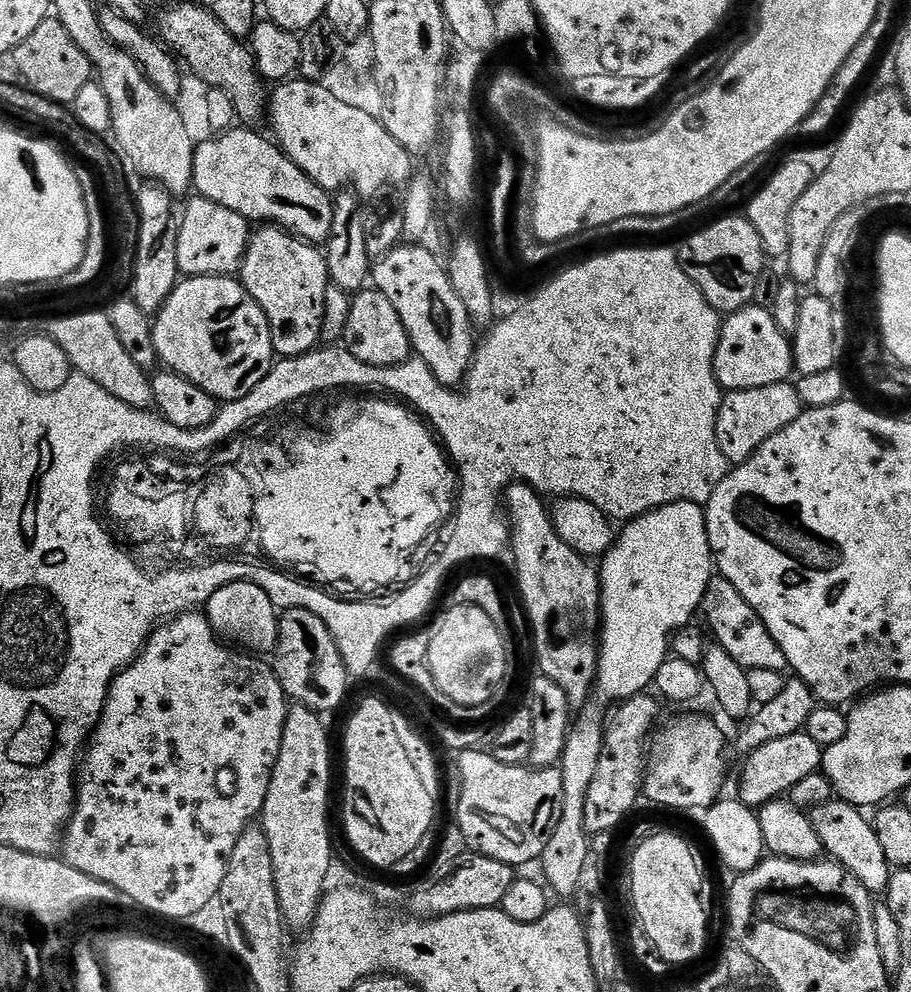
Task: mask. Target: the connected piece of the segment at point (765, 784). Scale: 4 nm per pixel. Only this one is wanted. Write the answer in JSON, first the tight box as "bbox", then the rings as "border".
{"bbox":[737,730,824,810],"border":[[[801,730],[793,735],[768,742],[745,757],[740,774],[737,799],[741,804],[756,810],[770,801],[787,795],[794,786],[811,779],[822,765],[824,748]]]}

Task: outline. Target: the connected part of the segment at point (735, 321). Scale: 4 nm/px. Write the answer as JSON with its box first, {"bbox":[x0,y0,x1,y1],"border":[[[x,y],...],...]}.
{"bbox":[714,306,794,392],"border":[[[745,306],[727,313],[720,326],[720,341],[714,358],[716,380],[721,389],[737,392],[785,383],[791,377],[788,375],[793,375],[794,361],[793,341],[784,336],[787,336],[785,329],[778,326],[769,309]]]}

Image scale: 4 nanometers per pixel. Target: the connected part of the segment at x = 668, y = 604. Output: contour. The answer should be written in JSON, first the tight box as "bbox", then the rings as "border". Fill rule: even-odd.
{"bbox":[595,500,714,702],"border":[[[679,500],[637,516],[623,525],[624,533],[604,553],[598,564],[600,578],[600,630],[598,647],[600,657],[596,663],[595,695],[604,700],[623,702],[641,695],[644,688],[655,681],[658,670],[670,656],[673,636],[681,628],[693,623],[692,615],[701,611],[706,586],[714,575],[712,544],[708,541],[710,521],[701,505]]]}

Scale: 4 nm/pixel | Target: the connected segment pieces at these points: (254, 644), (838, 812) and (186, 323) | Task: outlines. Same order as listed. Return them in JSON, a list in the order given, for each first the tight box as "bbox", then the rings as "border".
[{"bbox":[206,579,280,654],"border":[[[234,579],[229,584],[222,586],[208,600],[206,615],[213,632],[221,641],[252,654],[275,653],[278,626],[280,625],[278,611],[264,590],[256,586],[254,582]]]},{"bbox":[810,798,894,893],"border":[[[839,798],[826,800],[817,803],[810,812],[810,823],[822,842],[824,852],[832,855],[829,857],[839,864],[845,873],[849,872],[866,891],[887,893],[894,868],[888,863],[882,850],[873,821],[869,817],[867,820],[859,807],[844,803]]]},{"bbox":[151,276,277,402],"border":[[[232,276],[181,279],[155,316],[156,324],[151,325],[152,341],[161,363],[206,390],[218,402],[250,394],[266,378],[277,359],[262,306]]]}]

